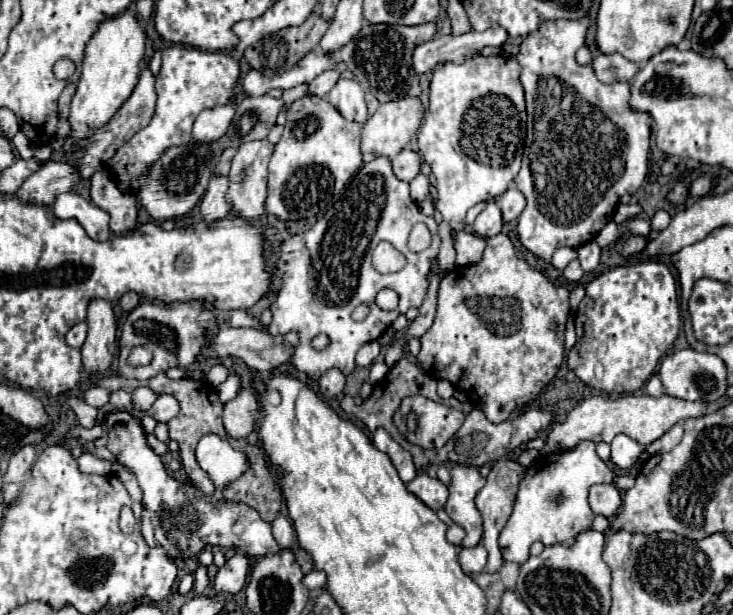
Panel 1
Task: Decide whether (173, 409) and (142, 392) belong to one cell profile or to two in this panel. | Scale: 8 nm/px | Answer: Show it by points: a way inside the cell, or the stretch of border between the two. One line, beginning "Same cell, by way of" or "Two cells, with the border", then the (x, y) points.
Two cells, with the border (145, 414), (153, 406), (153, 403), (155, 403), (155, 401), (157, 400), (158, 394)

